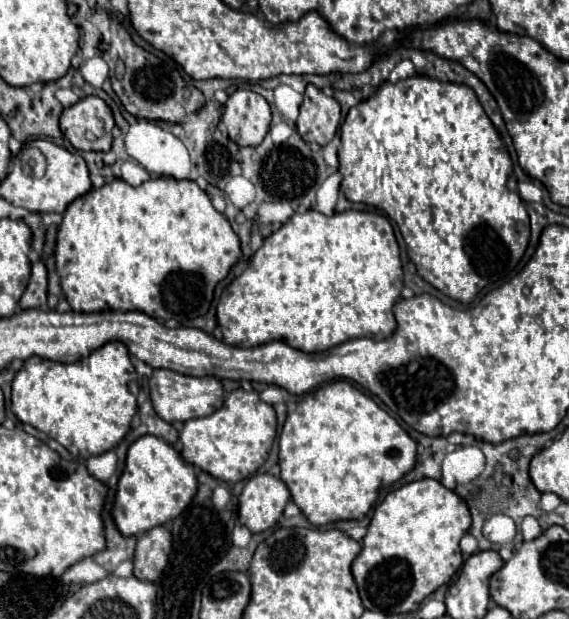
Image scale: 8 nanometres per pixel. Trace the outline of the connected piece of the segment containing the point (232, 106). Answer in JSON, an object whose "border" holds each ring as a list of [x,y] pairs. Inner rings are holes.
{"border":[[[254,91],[232,93],[222,111],[222,123],[236,145],[260,145],[270,121],[268,101]]]}

